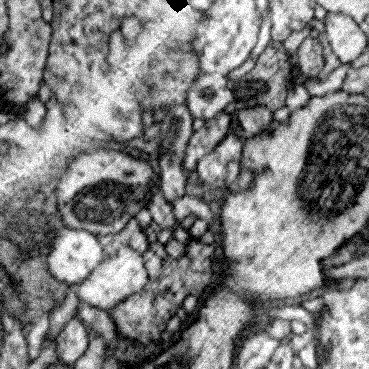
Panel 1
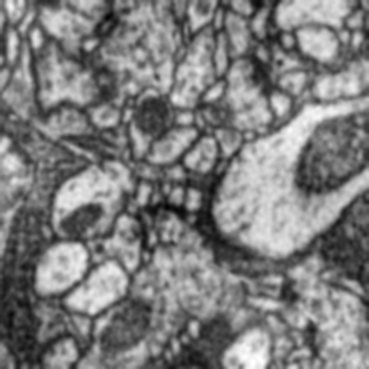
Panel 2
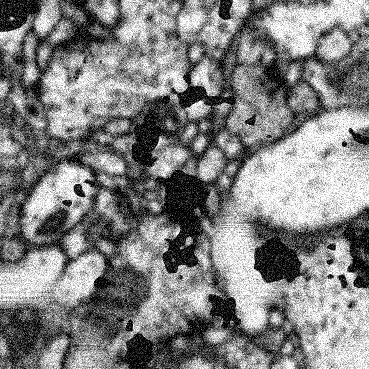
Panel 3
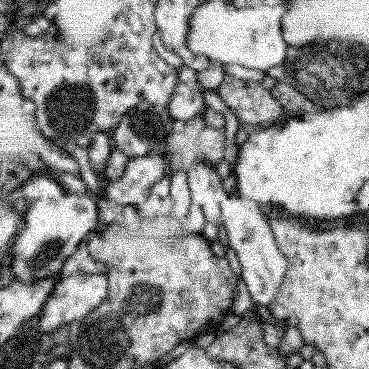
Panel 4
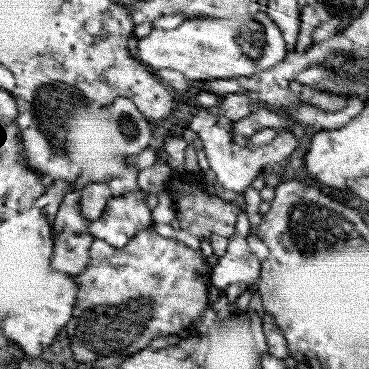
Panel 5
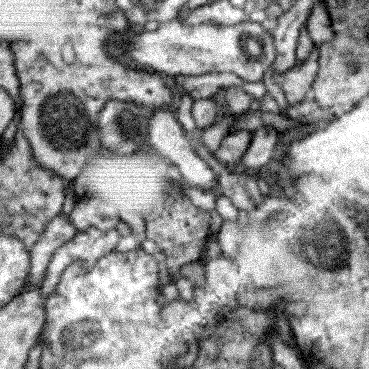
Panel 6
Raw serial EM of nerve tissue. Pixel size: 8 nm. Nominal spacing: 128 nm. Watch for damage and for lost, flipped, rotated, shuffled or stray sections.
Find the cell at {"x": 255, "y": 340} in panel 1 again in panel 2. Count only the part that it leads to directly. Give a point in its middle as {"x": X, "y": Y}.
{"x": 248, "y": 355}

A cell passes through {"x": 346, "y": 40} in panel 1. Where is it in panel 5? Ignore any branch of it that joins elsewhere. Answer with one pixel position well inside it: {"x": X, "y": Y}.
{"x": 283, "y": 4}

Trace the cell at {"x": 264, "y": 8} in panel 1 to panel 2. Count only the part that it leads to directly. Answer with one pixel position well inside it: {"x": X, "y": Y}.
{"x": 221, "y": 58}

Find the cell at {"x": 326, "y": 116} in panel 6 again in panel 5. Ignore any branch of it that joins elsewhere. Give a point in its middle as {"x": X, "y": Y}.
{"x": 321, "y": 100}

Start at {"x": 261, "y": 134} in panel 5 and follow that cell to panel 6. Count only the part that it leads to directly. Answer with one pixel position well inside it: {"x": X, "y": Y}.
{"x": 236, "y": 145}

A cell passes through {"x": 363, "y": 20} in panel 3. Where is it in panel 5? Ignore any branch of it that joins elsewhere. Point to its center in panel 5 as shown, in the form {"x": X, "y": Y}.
{"x": 207, "y": 50}

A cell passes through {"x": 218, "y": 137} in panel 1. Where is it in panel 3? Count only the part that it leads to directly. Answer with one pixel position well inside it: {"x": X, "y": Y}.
{"x": 159, "y": 167}

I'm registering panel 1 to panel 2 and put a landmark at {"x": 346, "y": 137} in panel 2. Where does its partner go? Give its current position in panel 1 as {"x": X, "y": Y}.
{"x": 361, "y": 121}

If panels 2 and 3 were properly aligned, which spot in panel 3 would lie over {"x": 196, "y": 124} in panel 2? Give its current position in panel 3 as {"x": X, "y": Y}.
{"x": 202, "y": 134}

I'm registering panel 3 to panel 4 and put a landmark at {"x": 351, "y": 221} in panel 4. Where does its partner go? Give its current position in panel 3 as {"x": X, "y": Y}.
{"x": 346, "y": 212}

